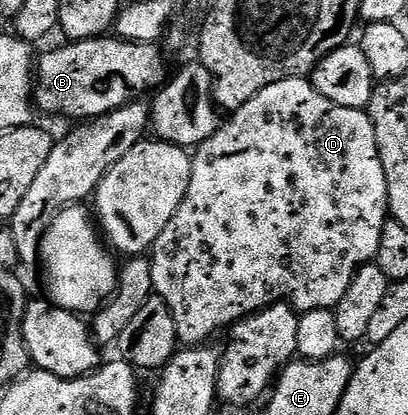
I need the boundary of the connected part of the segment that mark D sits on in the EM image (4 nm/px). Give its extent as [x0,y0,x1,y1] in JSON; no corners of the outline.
[150,78,390,347]

